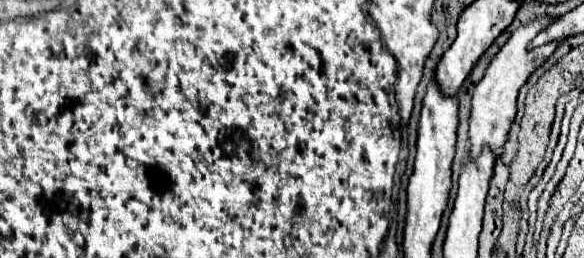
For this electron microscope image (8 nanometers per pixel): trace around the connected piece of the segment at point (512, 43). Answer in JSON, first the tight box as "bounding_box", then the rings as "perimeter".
{"bounding_box":[469,16,561,158],"perimeter":[[[537,16],[533,18],[533,22],[517,28],[511,38],[507,40],[507,44],[497,52],[497,56],[491,60],[483,80],[475,86],[475,94],[473,94],[473,110],[471,110],[471,118],[469,118],[469,138],[471,138],[471,154],[473,158],[481,152],[483,144],[489,144],[491,150],[495,152],[495,156],[501,154],[501,146],[507,140],[507,132],[509,126],[515,118],[515,100],[517,100],[517,92],[519,88],[527,82],[527,78],[531,76],[531,72],[535,68],[539,68],[555,50],[561,42],[551,42],[549,46],[539,46],[539,48],[531,48],[529,50],[529,42],[535,34],[539,34],[541,30],[545,30],[553,20],[557,20],[559,16]]]}

